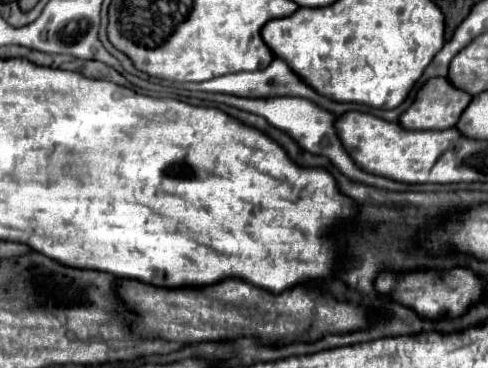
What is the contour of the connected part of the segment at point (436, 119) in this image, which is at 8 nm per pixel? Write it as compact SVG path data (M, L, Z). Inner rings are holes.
M431 78L419 88L413 104L399 118L399 124L407 130L453 128L469 100L471 96L451 86L447 78Z

